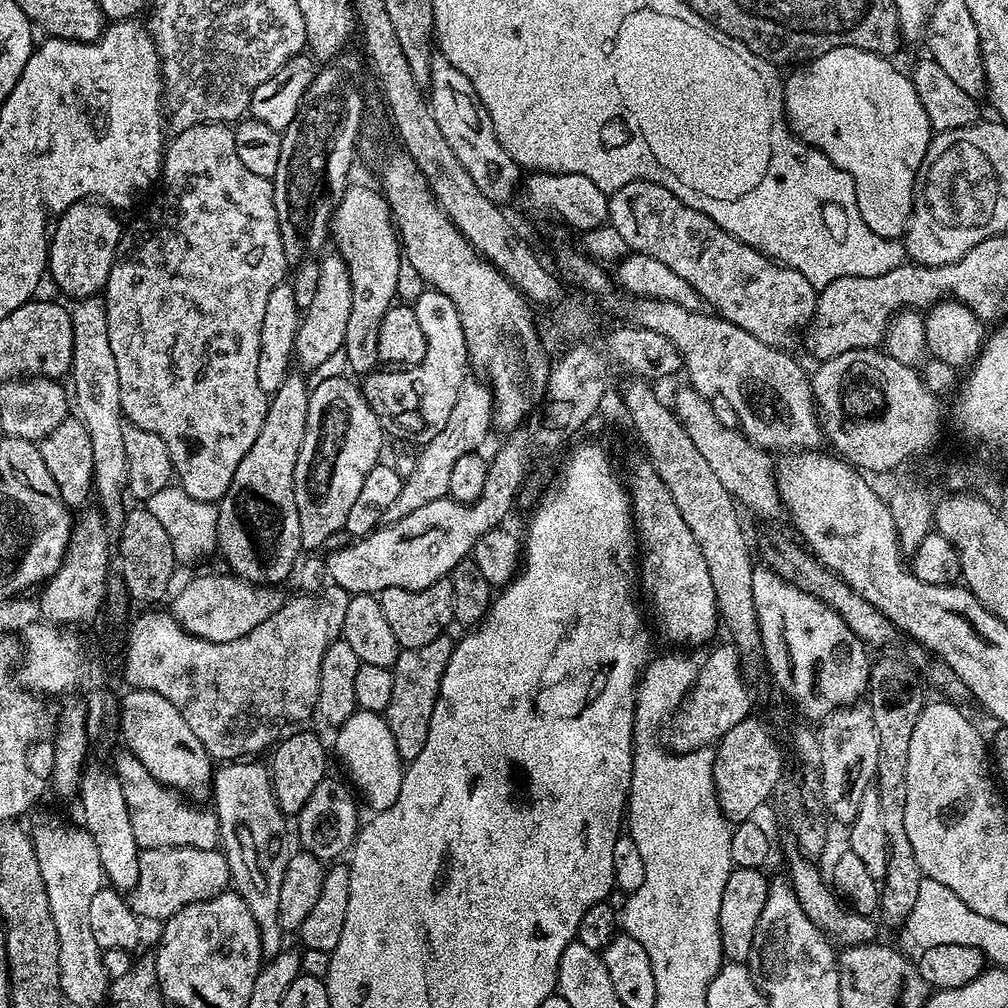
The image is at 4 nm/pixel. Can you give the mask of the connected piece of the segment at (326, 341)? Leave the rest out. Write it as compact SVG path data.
M331 252L324 260L319 261L319 266L316 294L309 308L303 311L293 352L297 365L300 364L308 372L323 364L334 352L343 349L348 316L351 312L351 278L343 257Z

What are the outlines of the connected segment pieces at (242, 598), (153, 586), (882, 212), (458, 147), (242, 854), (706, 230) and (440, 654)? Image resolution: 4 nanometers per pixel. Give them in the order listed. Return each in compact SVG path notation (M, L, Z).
M196 576L172 600L170 615L188 631L188 635L215 644L234 642L254 630L285 604L275 587L261 586L242 576Z
M136 506L136 509L129 511L124 520L124 525L119 530L120 539L120 572L123 585L127 595L136 600L160 600L164 596L164 591L168 588L168 583L172 580L172 575L178 569L178 561L174 554L174 546L170 546L170 537L166 535L166 529L158 523L158 518L148 512L147 507Z
M835 48L818 58L807 61L803 66L797 67L792 77L784 80L784 114L788 118L788 125L800 139L806 141L811 148L817 148L830 162L834 162L836 168L841 168L856 183L856 197L858 198L858 210L862 218L872 230L882 238L899 241L904 235L904 229L908 226L908 220L912 217L912 197L916 186L916 175L922 166L922 158L926 158L926 150L933 138L933 130L930 126L930 118L926 116L926 110L918 98L918 94L912 85L912 77L907 71L899 72L892 65L891 59L879 56L866 50L857 48Z
M437 55L432 61L432 69L427 78L426 95L434 122L438 122L438 130L442 130L446 142L450 142L450 150L454 150L454 154L458 154L458 162L462 162L462 166L466 166L466 174L470 174L470 178L474 178L474 186L478 186L478 190L482 190L482 194L486 194L486 198L490 198L494 203L501 206L507 205L507 200L518 192L522 169L502 146L502 142L498 142L494 122L490 118L486 106L478 98L470 78L466 78L466 74L462 74L462 70L455 68L444 56Z
M226 762L213 773L212 799L219 819L221 847L229 866L231 885L247 904L259 928L261 953L268 958L282 949L284 931L278 922L279 891L287 864L282 836L286 818L277 805L269 769L256 762Z
M635 180L611 193L608 202L608 219L610 226L618 230L618 234L622 234L625 245L632 252L641 252L650 258L658 258L658 262L670 266L670 270L674 270L678 278L694 286L701 301L713 313L742 326L742 330L754 334L754 338L762 342L773 346L787 345L788 328L802 327L803 329L816 312L818 289L806 277L798 274L798 270L787 268L785 264L773 260L772 257L764 255L749 244L743 244L738 238L722 230L722 226L718 226L718 222L714 222L704 212L683 204L661 184Z
M445 634L434 638L421 648L406 648L392 665L394 690L388 703L386 719L390 730L393 731L394 742L397 743L398 754L404 762L411 762L422 754L426 746L426 738L430 730L430 718L434 714L434 706L440 697L442 678L446 674L446 666L452 657L454 640Z

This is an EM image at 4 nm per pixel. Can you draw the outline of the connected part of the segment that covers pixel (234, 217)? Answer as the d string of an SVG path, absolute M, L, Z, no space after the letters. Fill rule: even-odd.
M195 124L175 133L167 141L158 184L159 188L161 187L160 193L153 198L152 205L129 228L127 225L121 231L116 257L110 266L110 278L102 293L102 303L109 327L111 353L114 354L115 365L118 366L121 412L127 423L142 426L142 430L150 430L150 434L158 434L158 438L166 442L166 450L170 450L179 487L184 488L192 498L210 504L218 502L226 494L238 470L238 462L242 462L250 446L254 446L268 413L269 397L258 386L262 317L266 314L266 301L270 299L274 286L285 283L284 271L290 267L290 261L282 246L278 214L274 210L272 181L258 178L258 174L246 170L242 158L238 158L238 146L234 146L234 134L228 124Z

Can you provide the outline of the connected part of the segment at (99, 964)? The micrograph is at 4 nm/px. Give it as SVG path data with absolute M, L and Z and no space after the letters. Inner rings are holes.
M40 820L30 828L30 835L50 902L50 918L54 918L54 930L58 930L63 999L72 1004L100 1004L107 992L109 995L110 979L103 968L102 949L87 925L87 908L94 894L106 884L98 846L94 846L94 838L83 826L75 828L64 820Z

